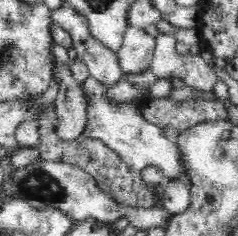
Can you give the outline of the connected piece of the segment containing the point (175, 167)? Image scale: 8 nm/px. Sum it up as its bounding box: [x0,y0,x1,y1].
[81,75,185,178]

